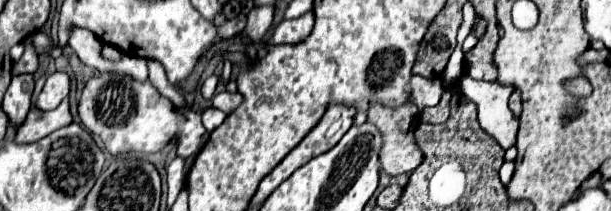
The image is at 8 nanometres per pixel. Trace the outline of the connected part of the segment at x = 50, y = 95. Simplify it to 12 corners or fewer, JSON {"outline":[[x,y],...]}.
{"outline":[[52,73],[36,99],[40,111],[52,111],[70,91],[66,73]]}

